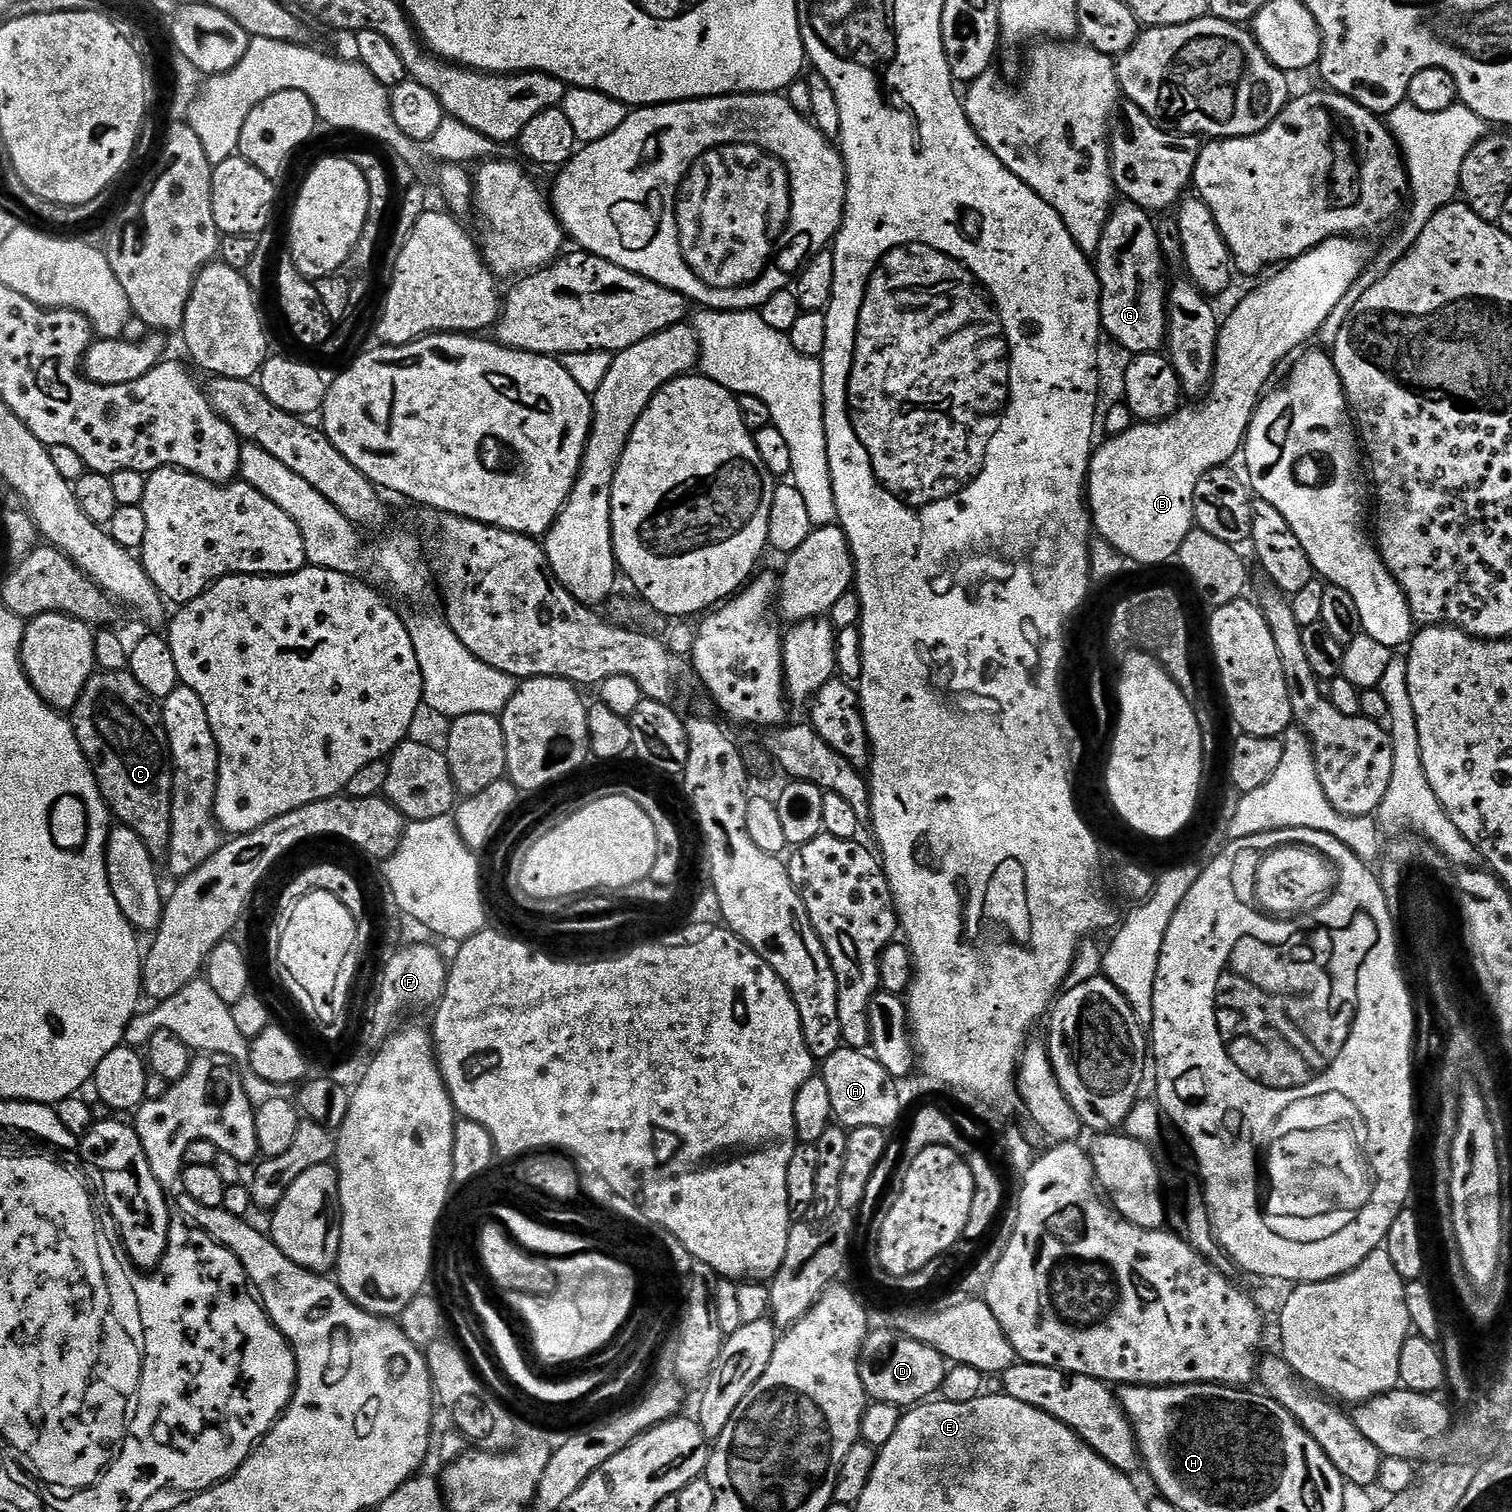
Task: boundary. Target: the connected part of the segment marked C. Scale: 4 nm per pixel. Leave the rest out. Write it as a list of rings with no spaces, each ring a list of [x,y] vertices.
[[[125,670],[122,672],[105,672],[97,671],[88,681],[82,690],[82,694],[78,698],[75,708],[71,709],[70,719],[72,729],[76,731],[76,737],[80,743],[80,749],[84,751],[84,756],[92,766],[92,772],[96,776],[96,787],[104,796],[104,803],[117,816],[119,823],[125,828],[134,830],[134,834],[138,834],[138,838],[142,838],[142,842],[146,846],[146,850],[154,858],[167,857],[168,847],[170,846],[170,834],[172,833],[172,761],[168,754],[168,735],[164,729],[164,717],[161,709],[158,707],[157,701],[153,700],[152,695],[146,690],[142,690],[142,686],[138,686],[138,682],[133,678],[131,672]]]

